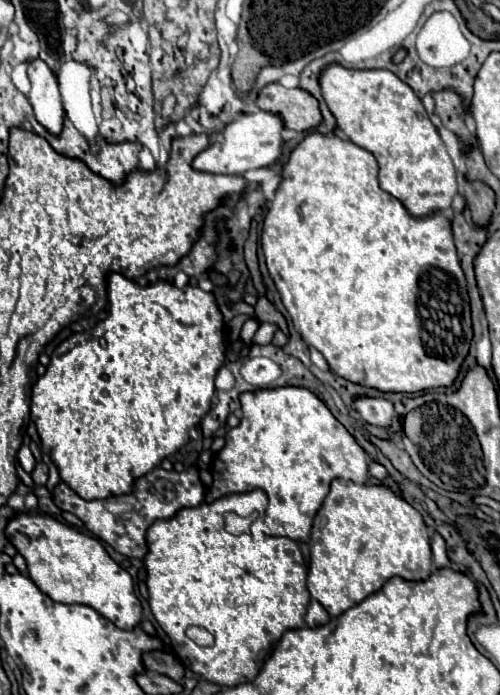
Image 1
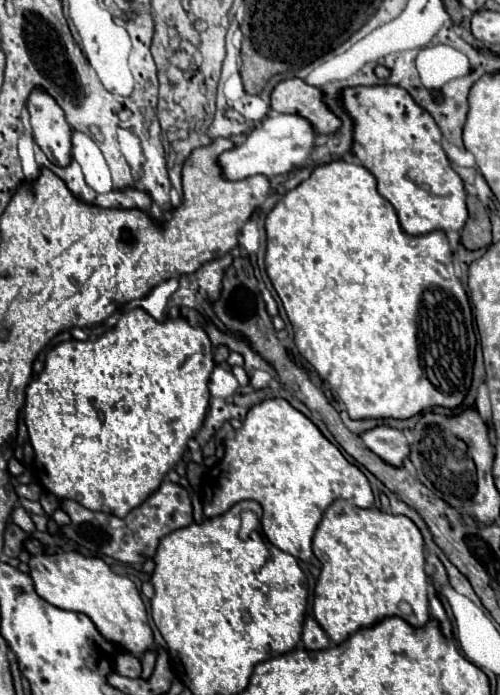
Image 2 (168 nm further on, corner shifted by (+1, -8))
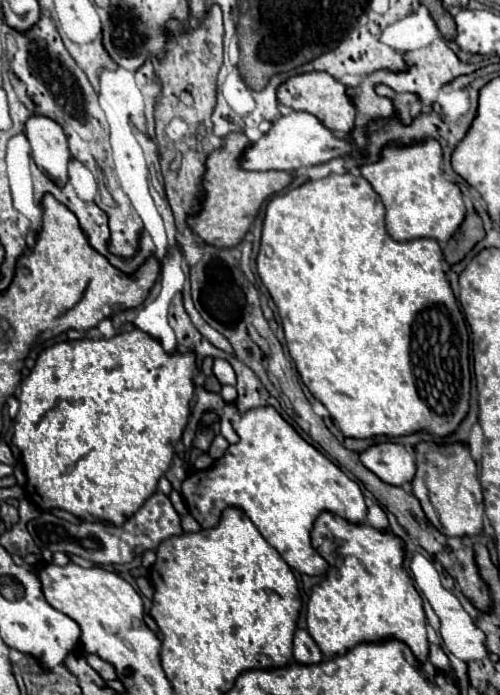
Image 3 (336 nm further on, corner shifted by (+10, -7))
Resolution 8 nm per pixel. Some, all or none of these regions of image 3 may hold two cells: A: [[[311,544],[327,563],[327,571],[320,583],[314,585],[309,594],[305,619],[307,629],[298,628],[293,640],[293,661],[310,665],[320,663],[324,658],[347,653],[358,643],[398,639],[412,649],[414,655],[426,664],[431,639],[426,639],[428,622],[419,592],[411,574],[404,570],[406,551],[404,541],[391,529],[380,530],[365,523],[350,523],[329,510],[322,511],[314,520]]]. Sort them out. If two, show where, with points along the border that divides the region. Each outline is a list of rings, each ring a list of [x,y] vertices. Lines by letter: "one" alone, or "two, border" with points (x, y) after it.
A: two, border (307, 629), (307, 632), (325, 657)

